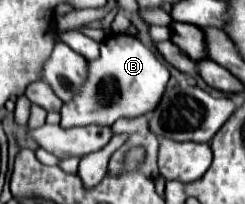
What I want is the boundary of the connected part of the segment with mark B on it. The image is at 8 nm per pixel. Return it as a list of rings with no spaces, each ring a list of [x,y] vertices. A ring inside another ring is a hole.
[[[111,33],[101,41],[101,55],[87,63],[87,77],[75,97],[61,107],[61,127],[101,125],[111,127],[117,119],[133,119],[151,113],[169,81],[167,65],[137,37]]]

